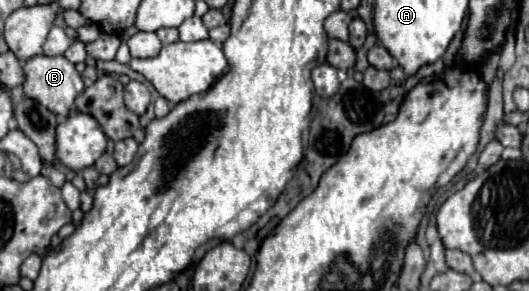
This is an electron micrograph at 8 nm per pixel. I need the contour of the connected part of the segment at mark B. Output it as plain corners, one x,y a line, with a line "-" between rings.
34,56
30,60
26,60
24,64
24,94
28,98
38,100
40,104
44,104
48,110
52,110
54,114
68,114
74,108
74,100
76,96
84,90
84,80
80,76
80,72
76,70
76,66
66,58
66,56

